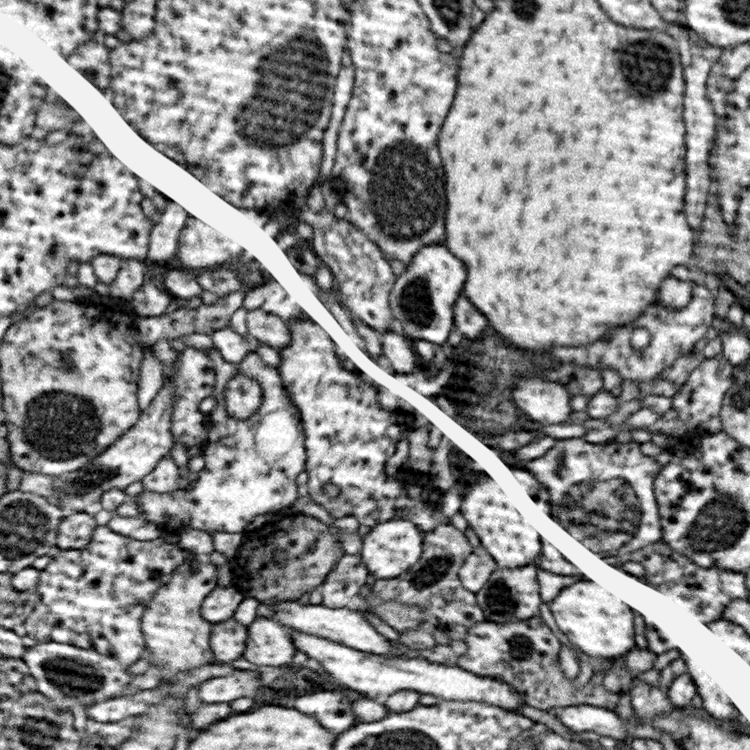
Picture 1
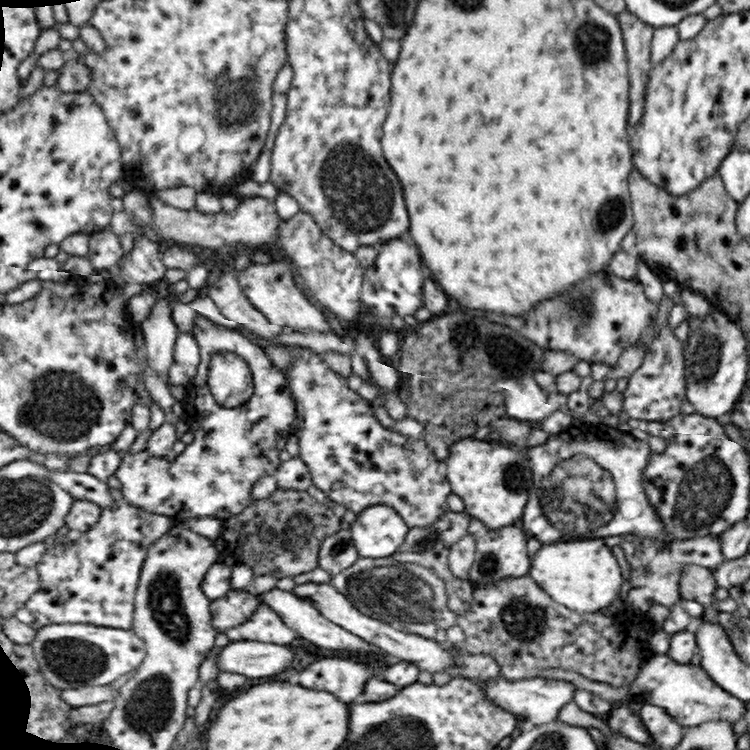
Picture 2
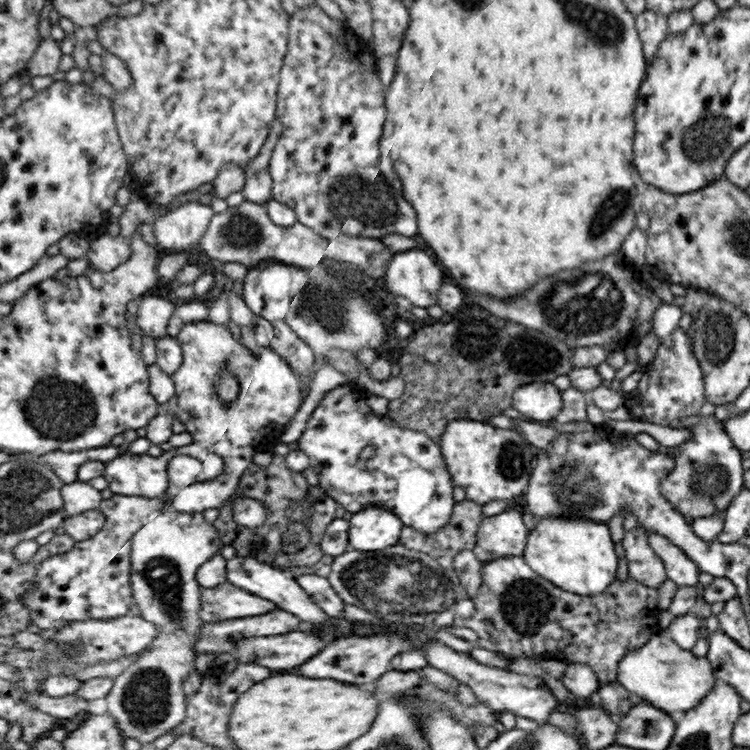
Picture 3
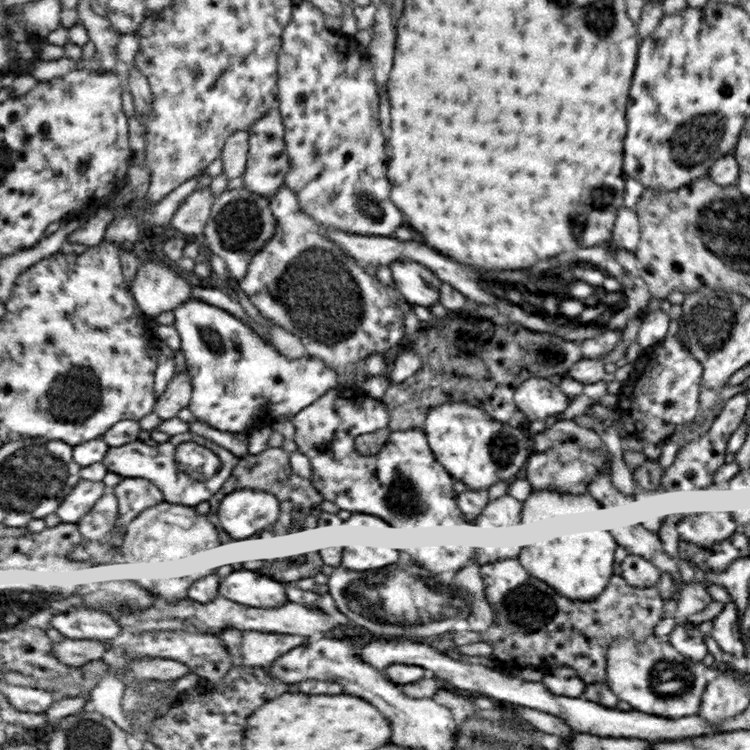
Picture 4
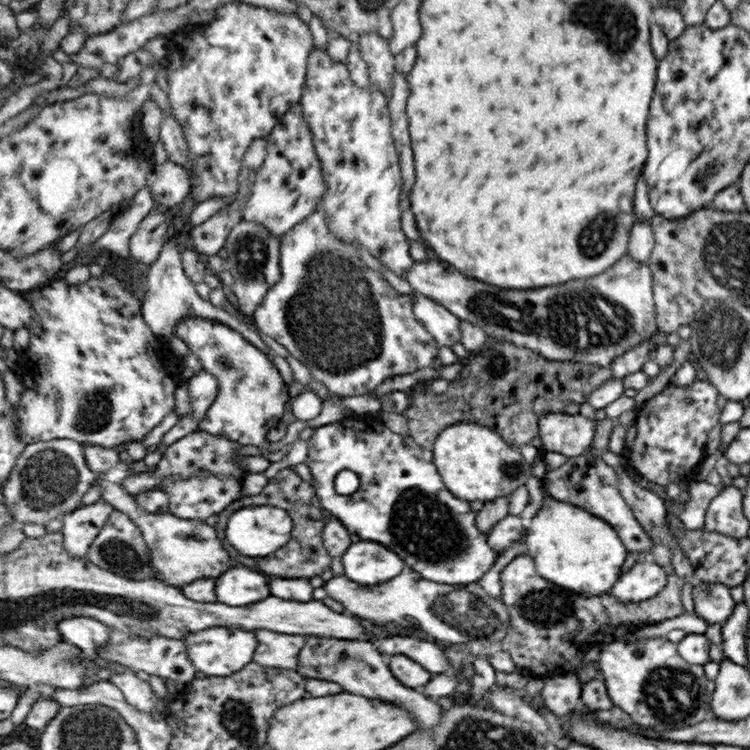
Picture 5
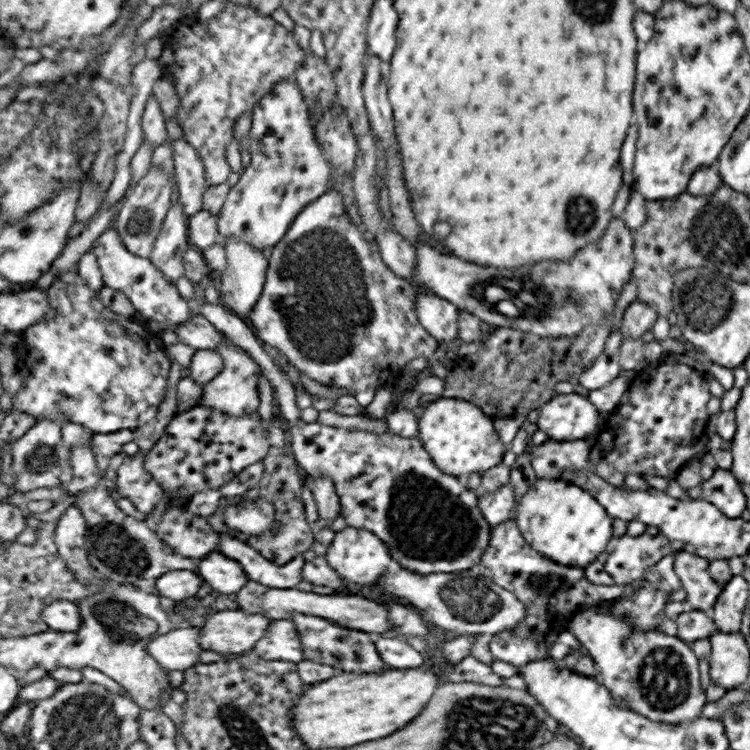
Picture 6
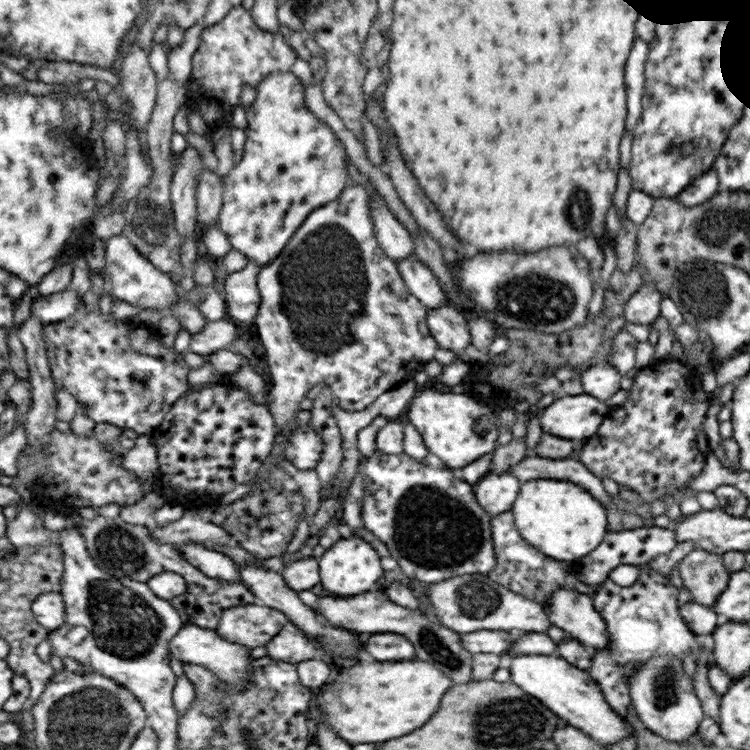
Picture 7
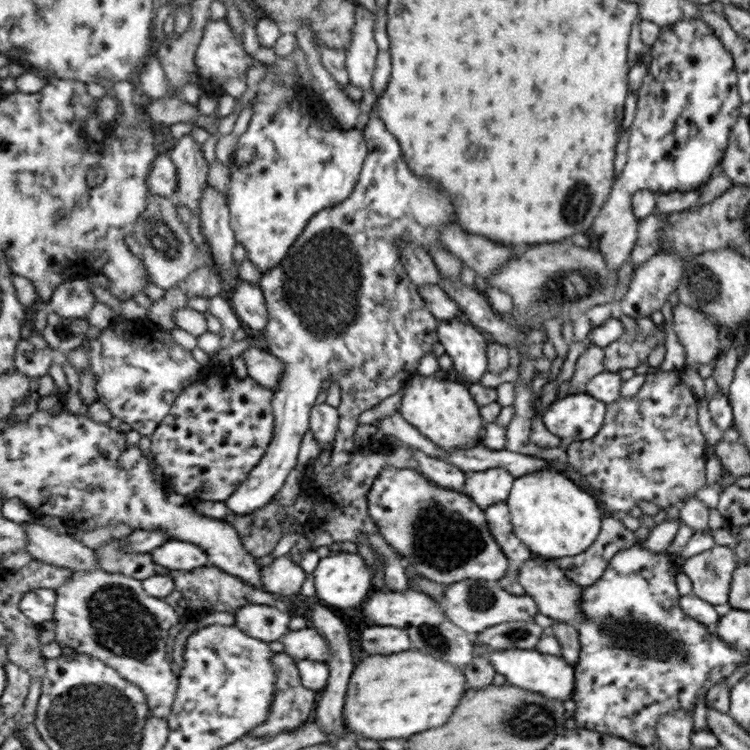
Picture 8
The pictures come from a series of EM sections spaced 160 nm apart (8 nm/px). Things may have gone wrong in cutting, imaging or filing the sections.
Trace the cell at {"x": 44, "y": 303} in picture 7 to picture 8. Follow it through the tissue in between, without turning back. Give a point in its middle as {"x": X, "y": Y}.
{"x": 73, "y": 299}

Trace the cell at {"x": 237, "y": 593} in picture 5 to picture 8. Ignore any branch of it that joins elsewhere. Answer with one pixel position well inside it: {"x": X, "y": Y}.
{"x": 177, "y": 555}

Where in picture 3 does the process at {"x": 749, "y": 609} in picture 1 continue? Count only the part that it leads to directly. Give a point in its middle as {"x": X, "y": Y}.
{"x": 679, "y": 569}

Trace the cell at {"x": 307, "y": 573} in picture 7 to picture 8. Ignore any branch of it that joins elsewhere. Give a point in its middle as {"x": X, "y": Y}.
{"x": 284, "y": 578}

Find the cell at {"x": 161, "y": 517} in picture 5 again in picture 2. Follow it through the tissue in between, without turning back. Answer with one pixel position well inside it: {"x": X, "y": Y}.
{"x": 172, "y": 615}

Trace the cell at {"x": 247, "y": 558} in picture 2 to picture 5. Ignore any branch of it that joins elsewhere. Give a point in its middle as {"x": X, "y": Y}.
{"x": 306, "y": 557}

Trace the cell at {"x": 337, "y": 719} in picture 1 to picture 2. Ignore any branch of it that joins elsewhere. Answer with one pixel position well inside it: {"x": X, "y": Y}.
{"x": 346, "y": 678}

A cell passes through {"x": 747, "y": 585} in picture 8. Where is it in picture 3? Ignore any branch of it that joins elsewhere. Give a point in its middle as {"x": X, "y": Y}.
{"x": 731, "y": 621}

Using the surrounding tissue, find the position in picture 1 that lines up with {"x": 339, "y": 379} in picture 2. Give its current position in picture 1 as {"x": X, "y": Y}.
{"x": 358, "y": 397}

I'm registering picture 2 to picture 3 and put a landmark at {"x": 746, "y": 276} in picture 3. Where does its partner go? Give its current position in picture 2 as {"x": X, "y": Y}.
{"x": 736, "y": 280}

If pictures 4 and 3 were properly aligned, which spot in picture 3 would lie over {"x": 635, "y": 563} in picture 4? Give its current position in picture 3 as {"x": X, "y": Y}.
{"x": 638, "y": 548}

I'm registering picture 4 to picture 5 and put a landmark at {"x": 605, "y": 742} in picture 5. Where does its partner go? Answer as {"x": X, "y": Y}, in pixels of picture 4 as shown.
{"x": 600, "y": 732}

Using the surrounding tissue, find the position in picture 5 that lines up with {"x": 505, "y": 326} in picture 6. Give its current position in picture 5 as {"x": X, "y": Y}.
{"x": 518, "y": 343}

